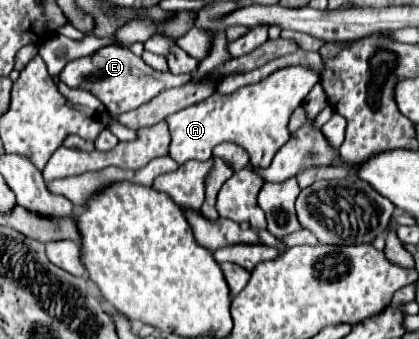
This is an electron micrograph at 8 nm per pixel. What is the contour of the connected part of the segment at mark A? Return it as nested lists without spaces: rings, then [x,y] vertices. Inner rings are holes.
[[[307,67],[279,69],[259,83],[245,85],[229,95],[215,93],[205,101],[199,101],[169,115],[165,123],[171,131],[171,157],[179,165],[189,159],[207,161],[211,157],[213,147],[231,141],[241,145],[249,153],[253,167],[267,167],[267,163],[271,163],[279,147],[283,147],[291,137],[287,129],[289,117],[303,103],[311,87],[319,81],[319,77],[313,75],[313,71],[305,69]]]

